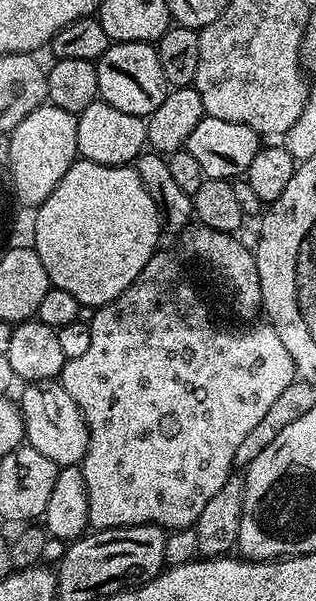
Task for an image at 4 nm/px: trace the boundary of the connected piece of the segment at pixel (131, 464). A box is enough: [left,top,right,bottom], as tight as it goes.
[57,250,297,530]

